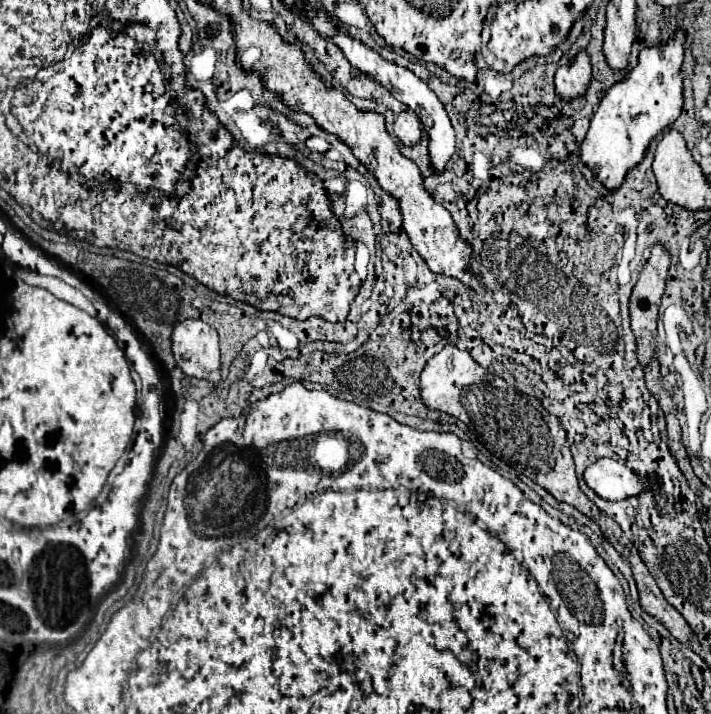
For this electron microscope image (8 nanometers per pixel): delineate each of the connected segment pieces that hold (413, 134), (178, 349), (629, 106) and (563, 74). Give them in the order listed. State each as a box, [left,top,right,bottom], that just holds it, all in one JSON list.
[[394,111,422,147],[172,319,220,379],[580,31,684,191],[554,51,592,101]]

